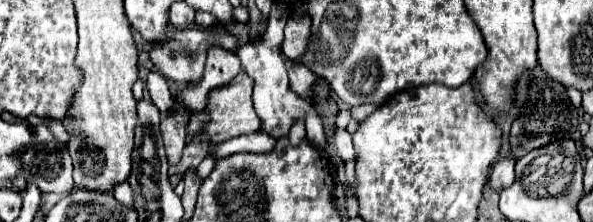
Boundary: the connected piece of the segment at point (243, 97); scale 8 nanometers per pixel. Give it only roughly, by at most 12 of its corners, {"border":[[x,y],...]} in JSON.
{"border":[[242,71],[208,97],[206,143],[256,133],[252,81]]}

